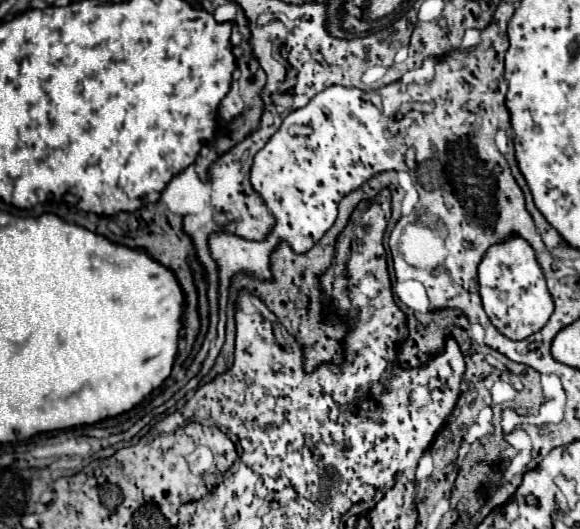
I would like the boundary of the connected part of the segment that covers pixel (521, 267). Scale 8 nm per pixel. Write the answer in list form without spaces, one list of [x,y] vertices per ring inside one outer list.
[[[511,234],[503,242],[489,246],[479,264],[477,278],[485,312],[493,326],[507,338],[523,340],[547,324],[553,312],[553,300],[545,286],[545,276],[535,250],[519,234]]]

